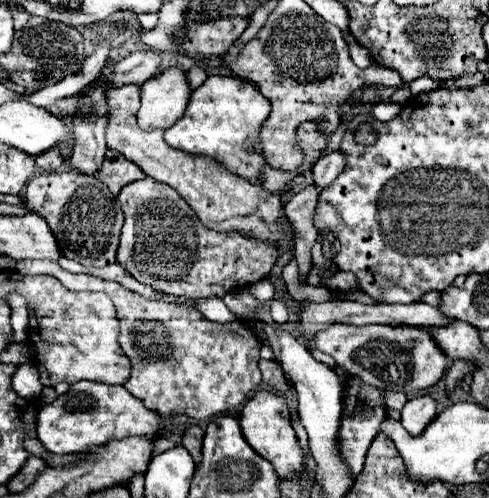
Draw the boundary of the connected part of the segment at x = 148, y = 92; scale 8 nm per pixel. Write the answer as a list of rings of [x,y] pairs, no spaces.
[[[169,68],[163,74],[141,84],[141,108],[137,122],[141,130],[167,130],[183,116],[183,108],[189,102],[187,76],[179,68]]]

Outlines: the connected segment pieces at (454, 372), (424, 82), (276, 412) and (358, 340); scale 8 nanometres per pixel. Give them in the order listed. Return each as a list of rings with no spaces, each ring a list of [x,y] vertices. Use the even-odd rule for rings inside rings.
[[[453,362],[451,370],[447,372],[447,378],[445,378],[445,384],[447,384],[447,390],[455,390],[455,382],[459,382],[465,374],[471,374],[473,372],[473,366],[469,362]]]
[[[421,76],[421,78],[413,80],[413,82],[411,82],[411,84],[407,84],[407,86],[411,88],[411,92],[413,92],[413,94],[419,94],[419,92],[429,92],[429,90],[435,90],[435,88],[443,86],[443,82],[445,82],[445,80],[441,80],[441,78]]]
[[[267,390],[255,392],[255,396],[241,410],[241,416],[238,419],[247,444],[255,452],[259,452],[261,458],[265,458],[273,464],[273,470],[279,476],[279,480],[291,480],[293,476],[299,476],[307,470],[305,468],[305,452],[301,450],[299,442],[297,442],[295,430],[291,426],[287,402],[283,402],[281,396],[271,394]]]
[[[335,324],[315,336],[315,348],[333,356],[337,366],[343,366],[349,374],[359,376],[365,384],[375,386],[383,392],[405,392],[415,394],[419,390],[435,386],[443,372],[447,358],[439,352],[425,328],[415,326],[347,326]]]

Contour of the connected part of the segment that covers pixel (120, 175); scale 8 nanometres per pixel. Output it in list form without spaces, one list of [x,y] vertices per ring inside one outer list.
[[[107,150],[105,162],[99,170],[99,180],[113,192],[113,196],[117,196],[123,186],[141,178],[145,178],[145,174],[141,172],[141,168],[137,168],[135,162],[127,160],[115,150]]]

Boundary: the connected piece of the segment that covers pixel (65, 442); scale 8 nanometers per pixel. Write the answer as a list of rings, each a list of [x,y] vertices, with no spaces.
[[[79,382],[55,402],[47,404],[41,400],[37,412],[37,438],[43,448],[53,454],[77,454],[91,446],[103,446],[111,440],[121,440],[127,436],[157,438],[161,428],[163,418],[155,416],[155,412],[147,412],[143,402],[135,400],[123,386]]]

